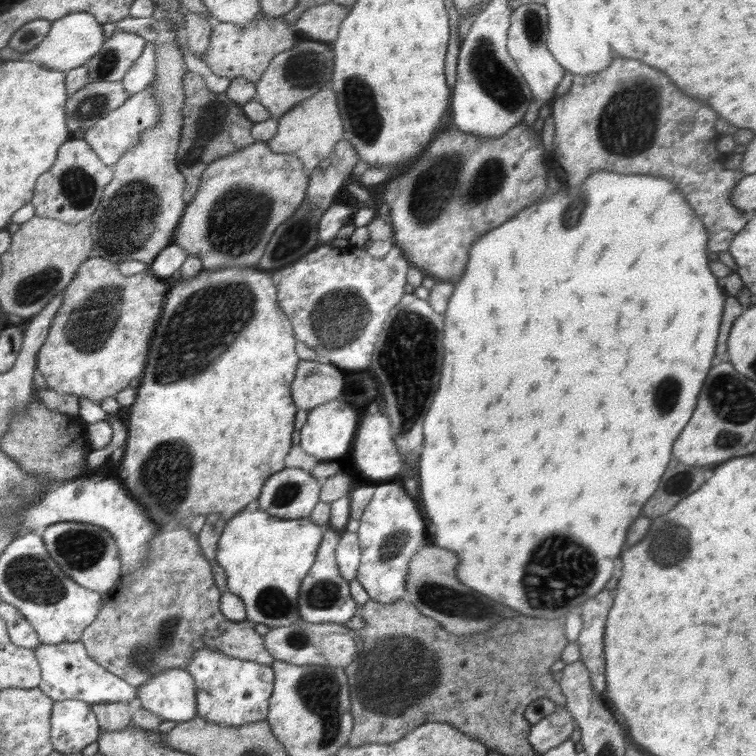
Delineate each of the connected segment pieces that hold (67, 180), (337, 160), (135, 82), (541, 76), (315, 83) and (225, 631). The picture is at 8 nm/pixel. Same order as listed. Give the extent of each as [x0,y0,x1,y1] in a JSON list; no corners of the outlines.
[[31,139,114,224],[256,139,358,273],[121,42,157,97],[507,2,566,106],[253,40,334,119],[80,524,275,687]]

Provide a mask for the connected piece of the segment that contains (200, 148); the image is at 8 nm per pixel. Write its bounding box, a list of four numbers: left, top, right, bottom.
[176,71,255,203]

